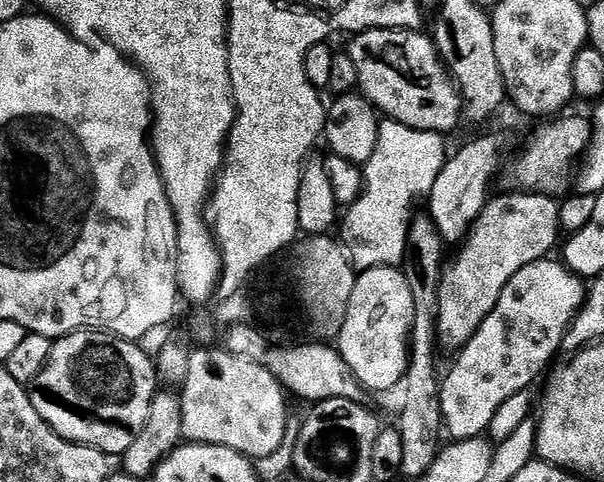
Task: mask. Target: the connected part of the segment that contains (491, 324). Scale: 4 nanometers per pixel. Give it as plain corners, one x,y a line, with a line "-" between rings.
544,258
542,260
538,260
537,262
533,262
529,266
525,266
525,270
517,270
517,274
513,274
513,278
509,278
509,286
505,286
505,290
501,290
501,298
497,302
497,306
493,306
493,314
489,314
489,318
485,318
485,322
481,322
481,326
477,330
477,334
473,334
473,338
469,338
469,342
465,345
465,347
458,349
456,356
459,357
456,358
455,365
453,365
452,368
448,370
448,372
446,369
445,375
442,377
441,380
441,383
443,385
443,389
441,390
441,406
443,407
443,423
445,425
445,432
448,437
451,436
450,439
452,441
458,442
460,440
468,440
469,438
473,438
474,436
484,435
484,433
486,433
487,427
489,426
489,422
493,422
493,414
497,414
497,410
500,408
500,406
503,405
503,403
505,403
508,398
513,398
513,394
528,391
528,389
532,387
530,384
533,383
539,375
541,375
540,377
542,377
544,373
548,371
547,363
549,363
555,355
560,355
563,346
563,335
567,333
567,331
569,330
569,326
575,321
575,315
583,309
583,302
587,298
588,285
585,283
584,277
575,275
575,273
572,272
570,268
566,266
566,264
560,262
558,259
556,260
557,261
555,261
555,258

